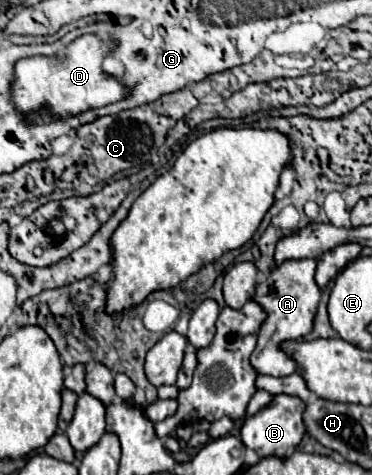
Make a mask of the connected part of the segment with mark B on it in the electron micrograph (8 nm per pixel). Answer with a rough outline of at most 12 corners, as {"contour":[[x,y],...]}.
{"contour":[[298,397],[274,403],[242,427],[260,457],[294,451],[304,437]]}

